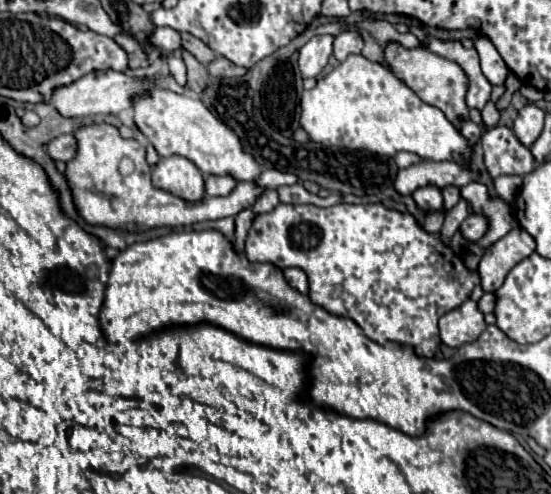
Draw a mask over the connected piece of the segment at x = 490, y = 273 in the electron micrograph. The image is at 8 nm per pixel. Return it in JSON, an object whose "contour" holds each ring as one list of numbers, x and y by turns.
{"contour":[[523,227,511,229,503,237,503,241,491,245,491,249,487,249,487,253,481,257,479,277,483,291,495,293,503,285,509,271,519,261,529,257,533,251,535,251,535,239,525,229]]}

